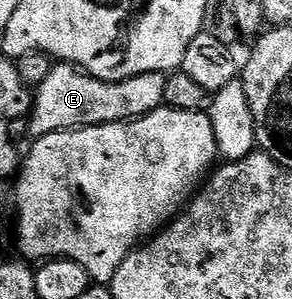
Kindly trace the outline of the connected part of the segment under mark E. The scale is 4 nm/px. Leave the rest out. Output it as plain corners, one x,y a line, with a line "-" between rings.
53,63
46,82
34,90
32,110
26,125
33,137
59,132
72,132
75,128
97,128
99,124
122,124
149,116
164,104
168,76
163,72
147,72
125,80
99,80
73,64

